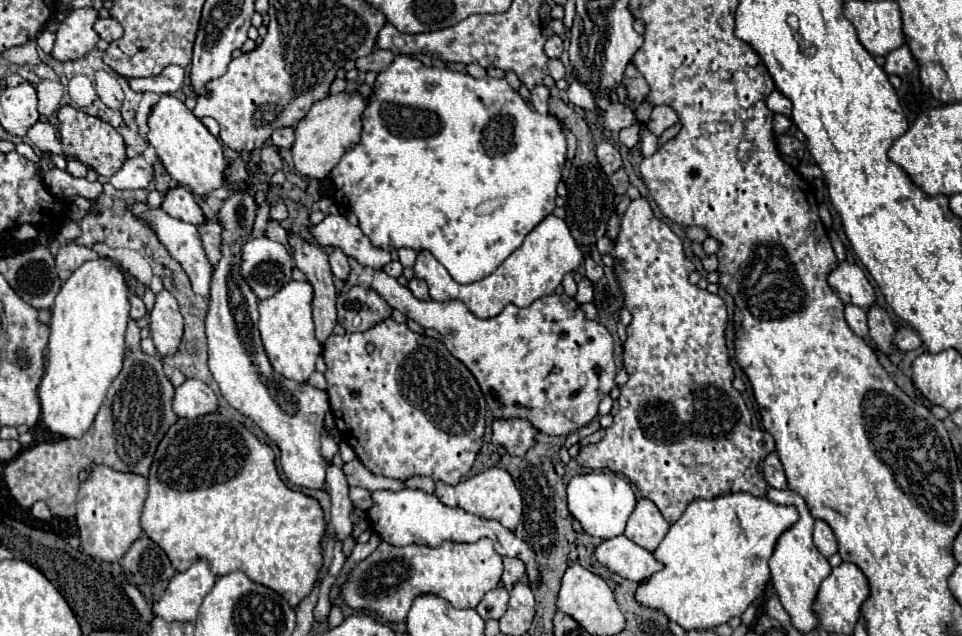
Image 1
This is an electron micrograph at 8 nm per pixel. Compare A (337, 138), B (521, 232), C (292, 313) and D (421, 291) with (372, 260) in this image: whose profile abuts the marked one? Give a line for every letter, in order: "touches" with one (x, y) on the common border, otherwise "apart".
A: apart
B: touches (371, 240)
C: apart
D: apart

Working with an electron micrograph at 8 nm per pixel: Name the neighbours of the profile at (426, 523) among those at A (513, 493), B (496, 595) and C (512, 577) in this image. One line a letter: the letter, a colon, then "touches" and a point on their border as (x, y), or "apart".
A: touches (472, 513)
B: apart
C: touches (520, 560)

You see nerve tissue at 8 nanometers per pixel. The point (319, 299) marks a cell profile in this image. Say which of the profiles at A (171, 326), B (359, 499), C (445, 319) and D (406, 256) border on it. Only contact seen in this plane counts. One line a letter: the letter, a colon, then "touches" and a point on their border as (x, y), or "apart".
A: apart
B: apart
C: apart
D: apart

